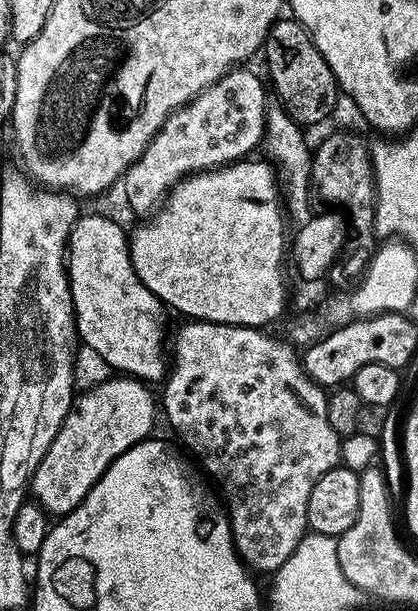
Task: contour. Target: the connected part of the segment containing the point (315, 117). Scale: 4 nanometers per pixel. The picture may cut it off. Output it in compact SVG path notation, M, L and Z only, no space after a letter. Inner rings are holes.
M291 17L277 19L264 41L263 55L268 62L267 82L271 90L272 87L276 90L275 98L296 123L320 123L335 109L338 96L336 78L301 23Z

